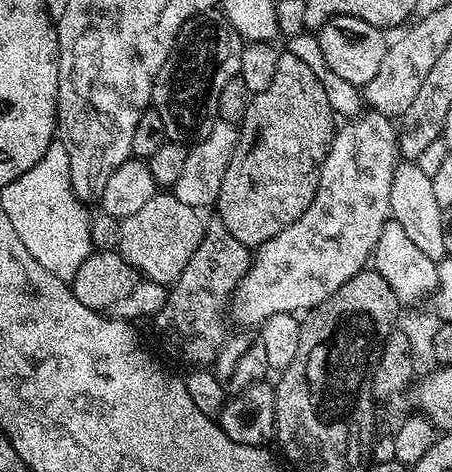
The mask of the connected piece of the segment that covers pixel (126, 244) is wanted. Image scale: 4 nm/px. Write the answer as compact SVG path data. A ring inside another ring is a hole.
M156 194L137 214L122 220L117 251L138 270L140 277L170 286L189 266L197 246L203 241L205 220L193 206L185 206L174 194Z

